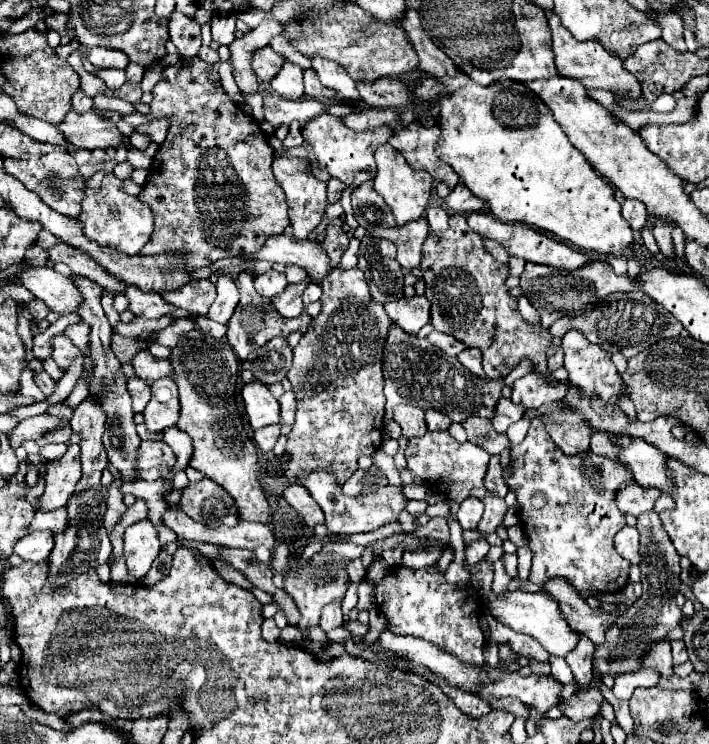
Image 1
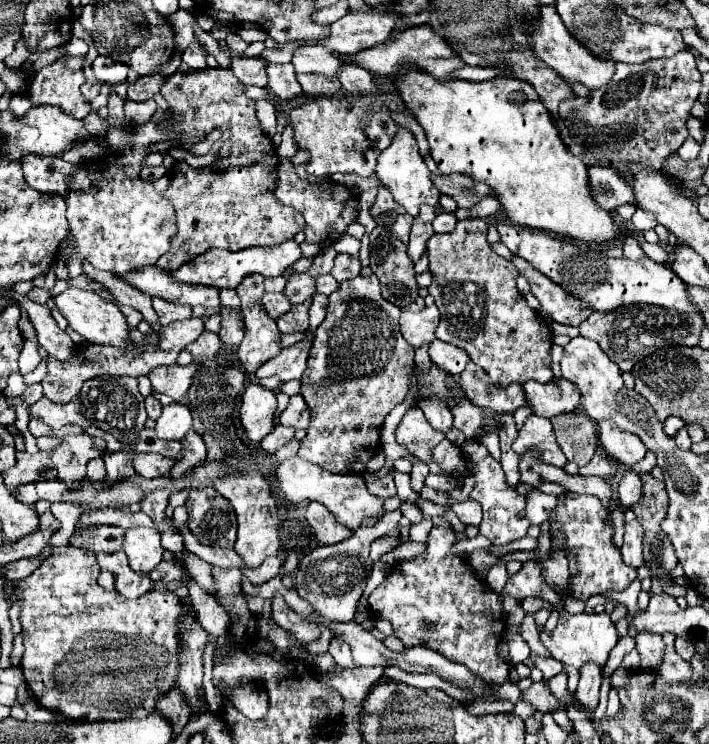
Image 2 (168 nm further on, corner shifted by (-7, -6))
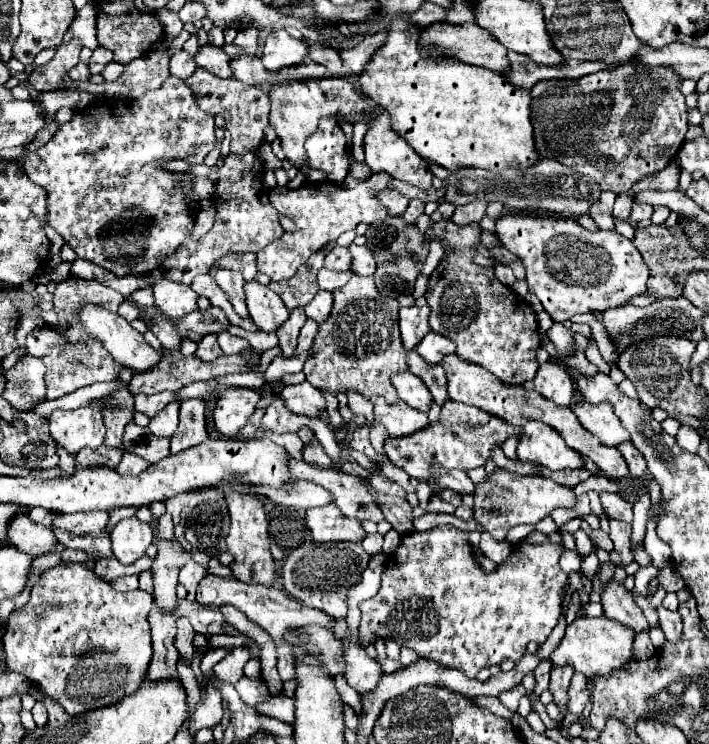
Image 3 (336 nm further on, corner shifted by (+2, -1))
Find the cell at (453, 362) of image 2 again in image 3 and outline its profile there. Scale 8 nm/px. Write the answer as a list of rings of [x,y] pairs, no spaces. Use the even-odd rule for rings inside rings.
[[[428,332],[428,336],[416,348],[416,352],[430,364],[440,364],[442,356],[454,354],[454,350],[456,350],[456,344],[450,338],[436,332]]]

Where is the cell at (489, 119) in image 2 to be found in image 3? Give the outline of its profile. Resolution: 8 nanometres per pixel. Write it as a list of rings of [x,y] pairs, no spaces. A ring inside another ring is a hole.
[[[402,18],[392,20],[386,42],[374,52],[360,72],[360,92],[390,114],[390,126],[424,160],[432,160],[446,170],[484,168],[490,172],[502,172],[506,168],[532,168],[538,156],[534,154],[530,122],[530,90],[512,86],[504,76],[498,76],[488,68],[470,66],[438,54],[430,54],[430,60],[424,58],[420,54],[420,32],[422,28],[414,22]]]

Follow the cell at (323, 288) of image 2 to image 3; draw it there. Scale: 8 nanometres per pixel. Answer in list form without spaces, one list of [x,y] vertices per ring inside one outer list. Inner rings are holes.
[[[352,266],[348,270],[344,270],[344,272],[330,272],[326,268],[320,268],[320,272],[318,272],[318,286],[320,286],[320,290],[334,292],[336,288],[344,286],[352,276],[354,276]]]

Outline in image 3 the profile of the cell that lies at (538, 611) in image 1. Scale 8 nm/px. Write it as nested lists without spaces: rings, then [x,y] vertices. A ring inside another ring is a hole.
[[[606,616],[600,618],[578,618],[568,628],[560,646],[552,652],[550,662],[554,666],[572,664],[576,672],[582,672],[586,678],[608,676],[614,670],[624,668],[634,658],[634,630],[626,628]]]

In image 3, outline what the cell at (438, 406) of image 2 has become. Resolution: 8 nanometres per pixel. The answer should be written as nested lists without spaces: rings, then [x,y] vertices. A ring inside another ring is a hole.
[[[398,372],[392,376],[392,384],[398,392],[398,398],[404,400],[408,406],[418,408],[422,412],[430,410],[432,404],[430,390],[426,388],[426,384],[422,384],[418,376],[414,376],[412,372]]]

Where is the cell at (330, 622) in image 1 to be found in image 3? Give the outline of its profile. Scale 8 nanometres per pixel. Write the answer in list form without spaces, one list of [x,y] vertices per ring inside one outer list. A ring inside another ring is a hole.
[[[350,610],[348,616],[348,630],[352,634],[352,640],[344,640],[344,646],[346,646],[346,682],[360,694],[360,696],[366,696],[370,694],[380,678],[382,678],[382,668],[376,660],[368,658],[368,654],[360,648],[360,644],[356,642],[356,632],[358,632],[358,610]]]

